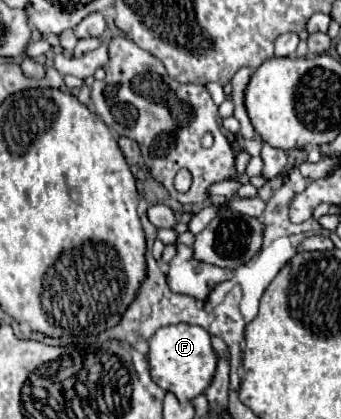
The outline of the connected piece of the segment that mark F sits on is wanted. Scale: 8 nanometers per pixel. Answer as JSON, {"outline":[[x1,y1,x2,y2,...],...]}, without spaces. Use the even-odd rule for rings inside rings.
{"outline":[[167,325,157,329,157,333,149,339,149,369,151,379,165,391,173,393,179,401,191,401,197,395,201,395,215,373,217,367,217,355,211,347,209,333,197,325]]}

